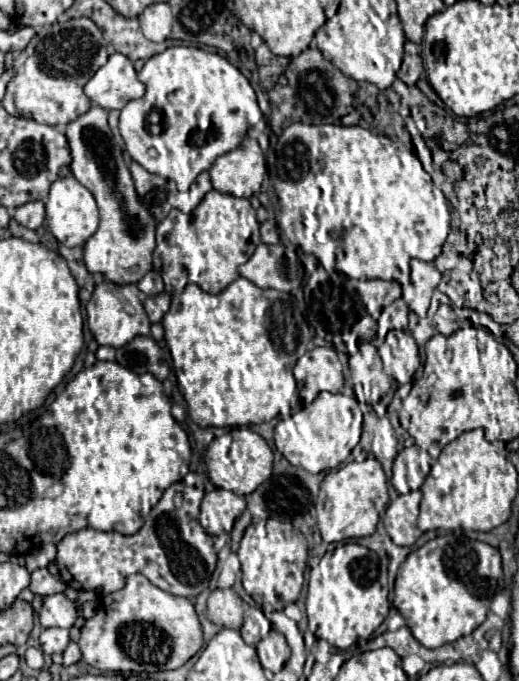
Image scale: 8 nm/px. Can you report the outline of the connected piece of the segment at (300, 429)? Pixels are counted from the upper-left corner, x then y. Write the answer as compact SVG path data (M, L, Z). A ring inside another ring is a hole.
M322 392L312 404L304 406L288 420L278 422L274 430L274 442L278 452L292 464L300 466L310 474L336 468L342 464L352 448L360 442L363 426L363 415L355 397L344 394Z

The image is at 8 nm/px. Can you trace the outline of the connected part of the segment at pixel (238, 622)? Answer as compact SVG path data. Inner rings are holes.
M232 588L210 592L208 618L216 626L238 630L242 626L242 598Z

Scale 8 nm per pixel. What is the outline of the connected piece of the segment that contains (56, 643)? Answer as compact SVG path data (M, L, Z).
M46 628L42 630L40 634L40 644L42 644L42 650L44 654L62 654L66 650L70 642L70 636L68 636L68 630L62 630L62 628Z

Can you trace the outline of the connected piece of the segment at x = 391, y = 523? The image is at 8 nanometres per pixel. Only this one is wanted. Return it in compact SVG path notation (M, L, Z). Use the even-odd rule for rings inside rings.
M412 490L406 496L398 496L384 514L384 526L390 534L392 542L398 546L414 546L420 530L416 526L418 520L418 504L422 494L418 490Z

